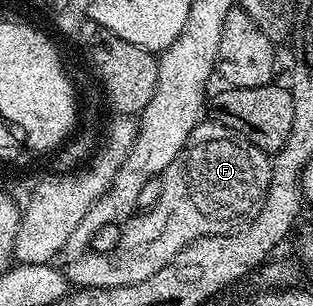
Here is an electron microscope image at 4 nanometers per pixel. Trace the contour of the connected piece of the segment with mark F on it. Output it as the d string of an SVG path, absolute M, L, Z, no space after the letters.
M216 120L200 121L190 132L185 146L181 148L173 162L164 168L162 192L153 207L144 209L122 225L122 238L117 247L109 252L84 252L70 261L65 268L68 281L77 288L116 288L135 285L145 281L167 266L172 258L197 238L230 235L250 223L263 208L267 200L268 188L274 176L274 165L270 155L249 143L243 136L229 130Z

